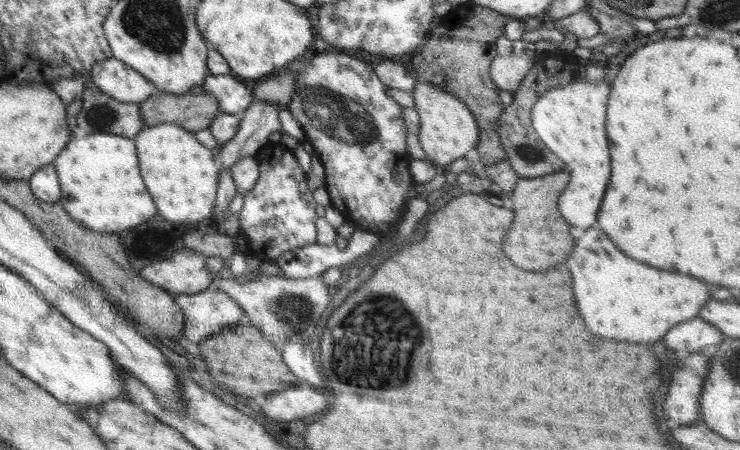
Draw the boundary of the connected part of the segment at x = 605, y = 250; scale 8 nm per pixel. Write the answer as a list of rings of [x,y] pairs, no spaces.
[[[596,225],[587,228],[576,240],[576,248],[564,264],[572,272],[578,310],[588,330],[604,338],[630,342],[656,340],[678,322],[696,318],[702,306],[712,299],[706,282],[632,260]]]

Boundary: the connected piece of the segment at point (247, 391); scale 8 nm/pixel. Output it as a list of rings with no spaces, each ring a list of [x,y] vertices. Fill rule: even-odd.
[[[248,322],[229,325],[227,329],[200,342],[199,348],[204,360],[210,362],[209,374],[215,378],[218,386],[226,386],[224,390],[234,390],[243,400],[258,397],[258,394],[280,392],[299,382],[282,360],[281,353],[276,352],[274,343]]]

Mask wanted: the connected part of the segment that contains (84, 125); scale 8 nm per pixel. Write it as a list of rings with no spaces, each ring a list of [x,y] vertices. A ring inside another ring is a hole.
[[[89,82],[84,86],[84,94],[81,99],[83,100],[82,108],[76,118],[78,134],[110,133],[133,138],[141,130],[146,129],[139,103],[117,101]]]

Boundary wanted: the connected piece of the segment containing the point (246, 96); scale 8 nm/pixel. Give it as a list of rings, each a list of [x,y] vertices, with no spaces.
[[[229,74],[208,76],[202,86],[206,94],[214,94],[218,99],[218,107],[222,113],[244,112],[255,101],[252,88],[238,82]]]

